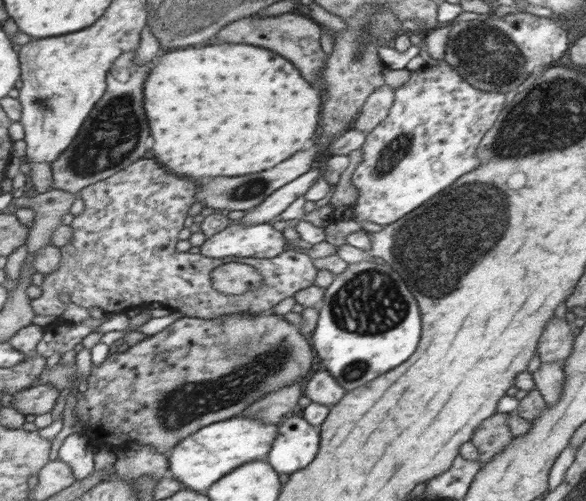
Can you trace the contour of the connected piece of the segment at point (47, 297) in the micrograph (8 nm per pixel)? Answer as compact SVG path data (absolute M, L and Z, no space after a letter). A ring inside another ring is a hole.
M138 160L132 166L121 170L89 187L83 188L78 194L83 199L82 213L71 222L73 239L62 249L64 256L61 267L44 276L40 285L42 294L31 300L31 307L40 316L62 316L66 312L66 304L60 301L60 294L69 295L70 301L92 310L102 309L105 312L122 313L133 307L147 306L150 302L158 302L171 311L182 311L186 317L212 321L230 313L250 313L258 315L293 296L302 288L313 285L317 268L308 255L293 251L292 248L274 258L242 258L226 256L226 258L206 258L202 253L191 254L189 251L178 252L178 234L186 226L188 212L192 204L197 202L197 192L194 182L180 180L168 170L156 166L156 160ZM229 262L244 263L253 266L261 277L259 290L267 289L267 293L249 290L245 294L226 294L218 292L213 285L213 272L219 266Z

